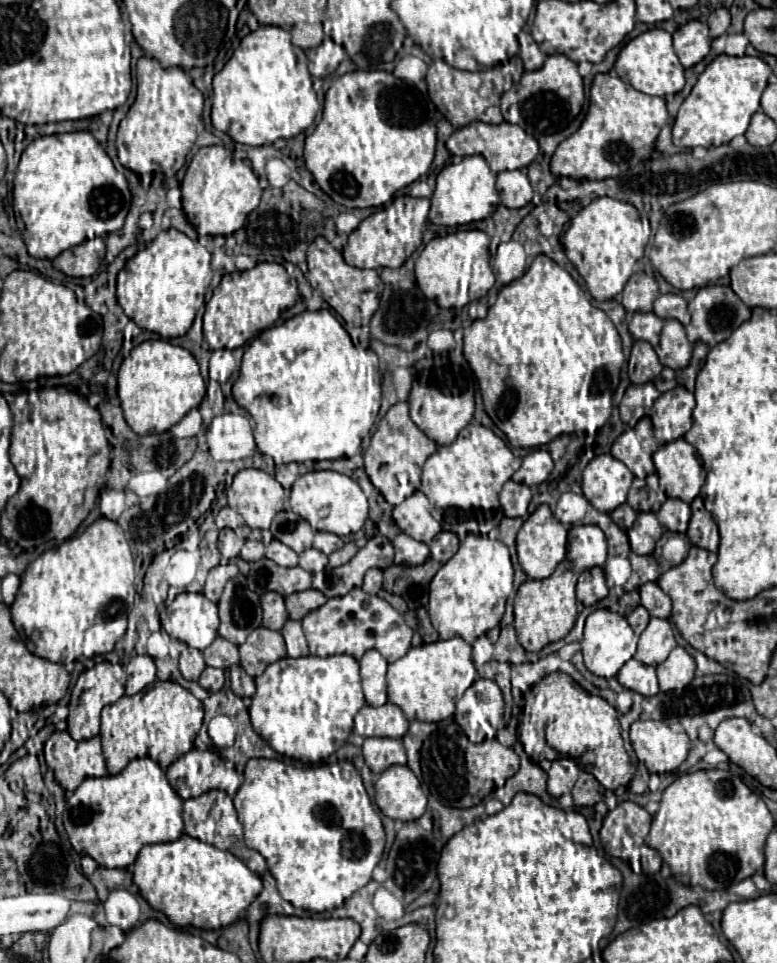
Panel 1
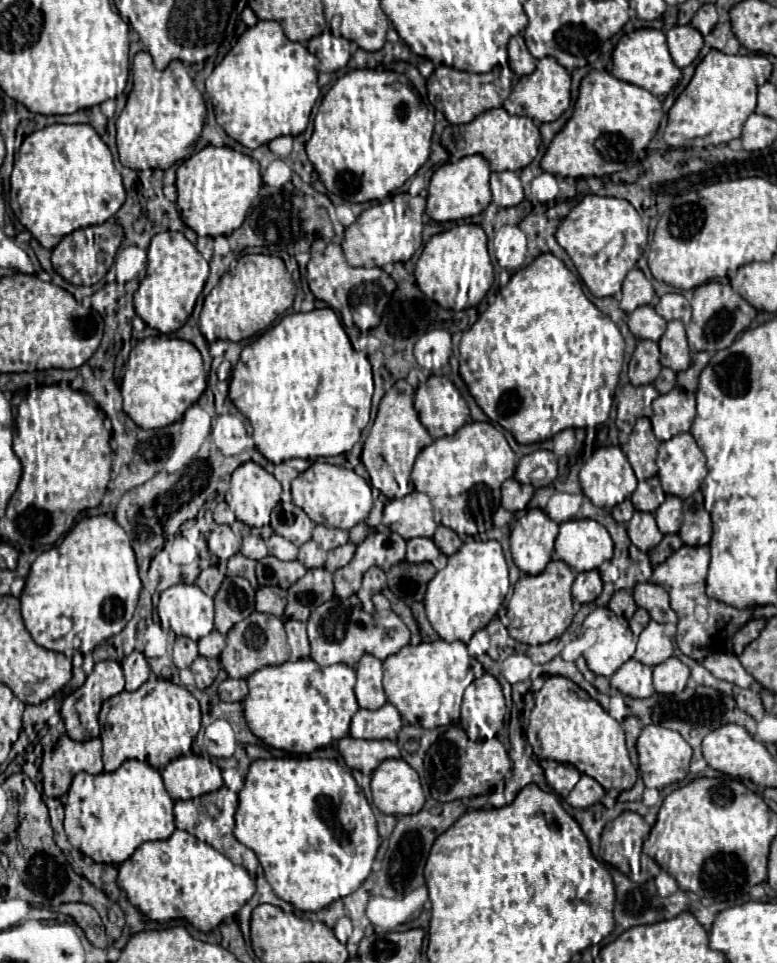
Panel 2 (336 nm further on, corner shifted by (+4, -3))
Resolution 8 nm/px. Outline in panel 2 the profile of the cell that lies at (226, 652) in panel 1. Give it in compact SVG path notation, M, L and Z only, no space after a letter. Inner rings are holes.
M214 630L208 636L204 636L202 640L198 640L200 656L204 656L204 658L220 658L224 646L226 646L226 640L218 630Z

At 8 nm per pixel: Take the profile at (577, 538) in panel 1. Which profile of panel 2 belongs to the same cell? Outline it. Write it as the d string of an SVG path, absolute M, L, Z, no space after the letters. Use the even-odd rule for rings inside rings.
M568 520L560 524L556 538L556 554L576 572L598 568L602 562L612 558L612 538L608 530L596 520Z

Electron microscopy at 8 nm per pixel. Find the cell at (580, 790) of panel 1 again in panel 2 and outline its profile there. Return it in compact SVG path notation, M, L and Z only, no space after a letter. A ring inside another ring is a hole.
M582 776L582 780L578 782L578 788L574 788L574 792L568 794L566 802L572 808L588 808L596 804L602 796L604 796L604 788L594 778Z

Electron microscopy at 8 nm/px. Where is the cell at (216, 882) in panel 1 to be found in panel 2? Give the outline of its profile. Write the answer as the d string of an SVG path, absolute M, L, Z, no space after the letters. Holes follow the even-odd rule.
M176 830L166 840L138 846L132 854L132 864L126 860L120 866L118 886L148 918L156 922L184 918L202 932L210 932L236 914L256 892L252 878L242 866L232 864L224 854L182 830Z

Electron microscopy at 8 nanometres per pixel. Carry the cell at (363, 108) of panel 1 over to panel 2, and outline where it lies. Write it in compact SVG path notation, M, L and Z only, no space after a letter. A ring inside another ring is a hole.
M383 68L355 69L338 78L322 98L322 104L314 118L314 134L310 142L306 142L306 154L328 192L340 196L346 202L362 204L384 200L410 176L414 176L420 166L424 166L430 156L428 146L432 144L432 132L434 114L428 112L418 92L404 74Z

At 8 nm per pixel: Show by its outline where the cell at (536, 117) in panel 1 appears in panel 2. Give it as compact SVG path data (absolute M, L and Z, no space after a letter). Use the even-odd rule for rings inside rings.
M554 58L538 60L536 70L528 76L522 76L518 84L512 88L508 100L504 102L508 114L528 116L536 122L554 122L568 110L568 106L570 106L570 74Z

